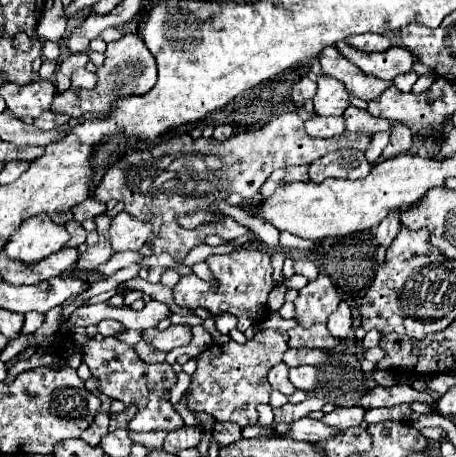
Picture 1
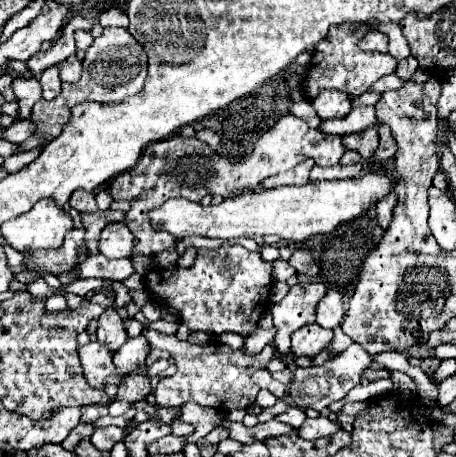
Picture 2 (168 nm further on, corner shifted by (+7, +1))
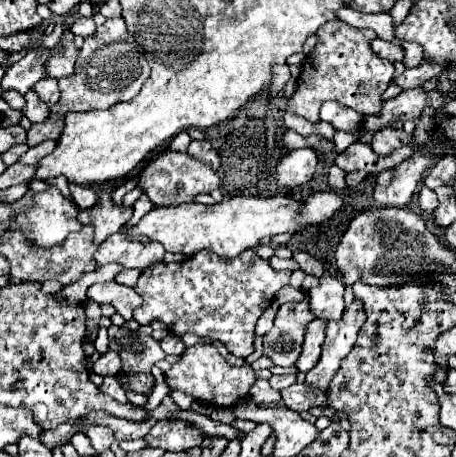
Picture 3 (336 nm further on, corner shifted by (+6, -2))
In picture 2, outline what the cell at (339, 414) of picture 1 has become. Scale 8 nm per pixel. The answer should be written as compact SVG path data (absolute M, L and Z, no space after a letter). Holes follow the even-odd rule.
M318 416L318 418L306 418L306 422L298 428L298 434L306 440L314 440L322 436L332 436L332 432L338 430L340 430L340 422L334 422L326 416Z

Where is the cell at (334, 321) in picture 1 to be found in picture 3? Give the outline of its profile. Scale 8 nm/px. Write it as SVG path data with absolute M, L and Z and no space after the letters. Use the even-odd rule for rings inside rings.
M323 275L319 279L319 287L309 289L309 307L317 319L341 319L345 303L343 303L343 283L331 275Z

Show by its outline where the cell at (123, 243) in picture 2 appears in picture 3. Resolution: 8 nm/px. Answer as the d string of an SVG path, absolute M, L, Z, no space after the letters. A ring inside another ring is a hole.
M123 233L109 235L105 243L99 245L99 251L95 253L97 265L105 263L119 263L123 269L139 269L143 271L145 267L163 261L165 249L161 243L151 241L151 243L141 243L141 241L131 241Z

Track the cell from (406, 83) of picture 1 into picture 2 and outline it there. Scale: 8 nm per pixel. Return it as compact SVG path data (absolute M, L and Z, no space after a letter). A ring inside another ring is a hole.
M410 56L406 60L400 60L400 64L396 68L396 76L400 76L400 80L408 82L408 80L412 80L412 76L414 76L416 70L418 70L418 62L416 62L414 56Z

